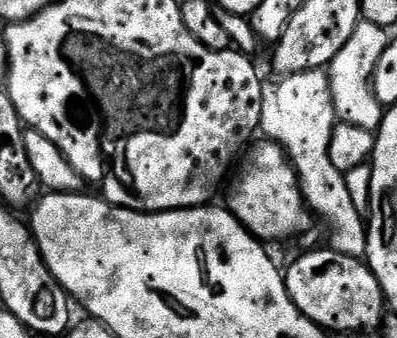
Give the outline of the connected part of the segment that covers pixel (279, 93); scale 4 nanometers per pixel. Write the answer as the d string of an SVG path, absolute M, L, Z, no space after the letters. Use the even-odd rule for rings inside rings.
M326 71L302 72L283 76L276 84L264 83L259 123L262 135L278 143L287 152L299 177L306 207L312 213L317 212L331 227L329 247L341 254L363 258L367 255L368 221L364 213L353 206L346 175L337 170L329 158L329 138L333 138L336 123L331 77Z

